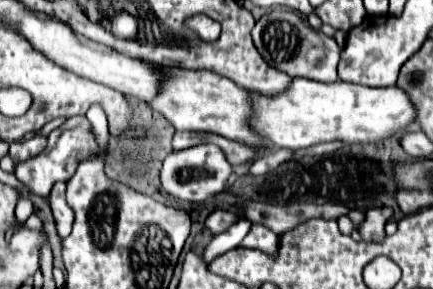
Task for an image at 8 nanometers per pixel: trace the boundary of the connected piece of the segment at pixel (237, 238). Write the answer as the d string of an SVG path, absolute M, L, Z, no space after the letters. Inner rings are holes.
M239 218L235 226L231 226L227 232L218 234L211 240L211 244L207 246L207 264L213 261L217 256L225 252L235 249L241 244L241 240L245 238L249 232L252 223L246 218Z

